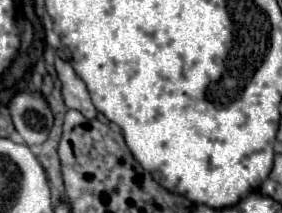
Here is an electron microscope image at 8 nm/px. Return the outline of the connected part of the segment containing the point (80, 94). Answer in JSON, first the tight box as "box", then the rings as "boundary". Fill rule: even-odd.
{"box":[55,56,97,118],"boundary":[[[55,56],[55,70],[57,70],[57,76],[63,84],[63,100],[65,100],[65,106],[67,108],[73,108],[73,110],[79,110],[85,118],[95,118],[97,116],[97,110],[89,98],[89,92],[87,92],[87,86],[81,78],[77,78],[77,74],[73,72],[71,64],[61,60],[59,56]]]}

